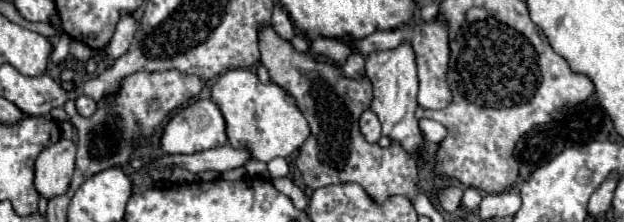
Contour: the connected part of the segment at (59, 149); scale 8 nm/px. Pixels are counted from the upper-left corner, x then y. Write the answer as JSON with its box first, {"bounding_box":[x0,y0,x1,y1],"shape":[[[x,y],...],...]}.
{"bounding_box":[35,139,77,199],"shape":[[[59,139],[39,153],[35,161],[35,187],[39,195],[51,199],[67,193],[75,171],[75,151],[77,147],[71,139]]]}

